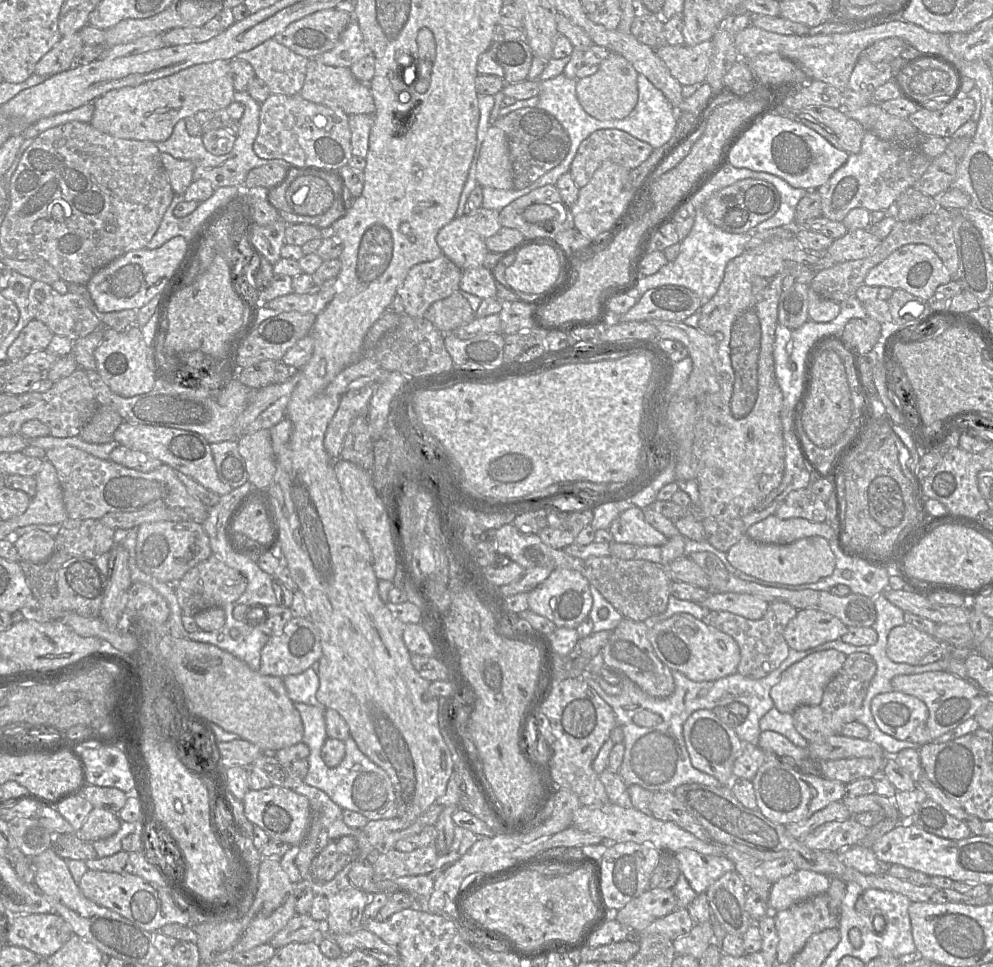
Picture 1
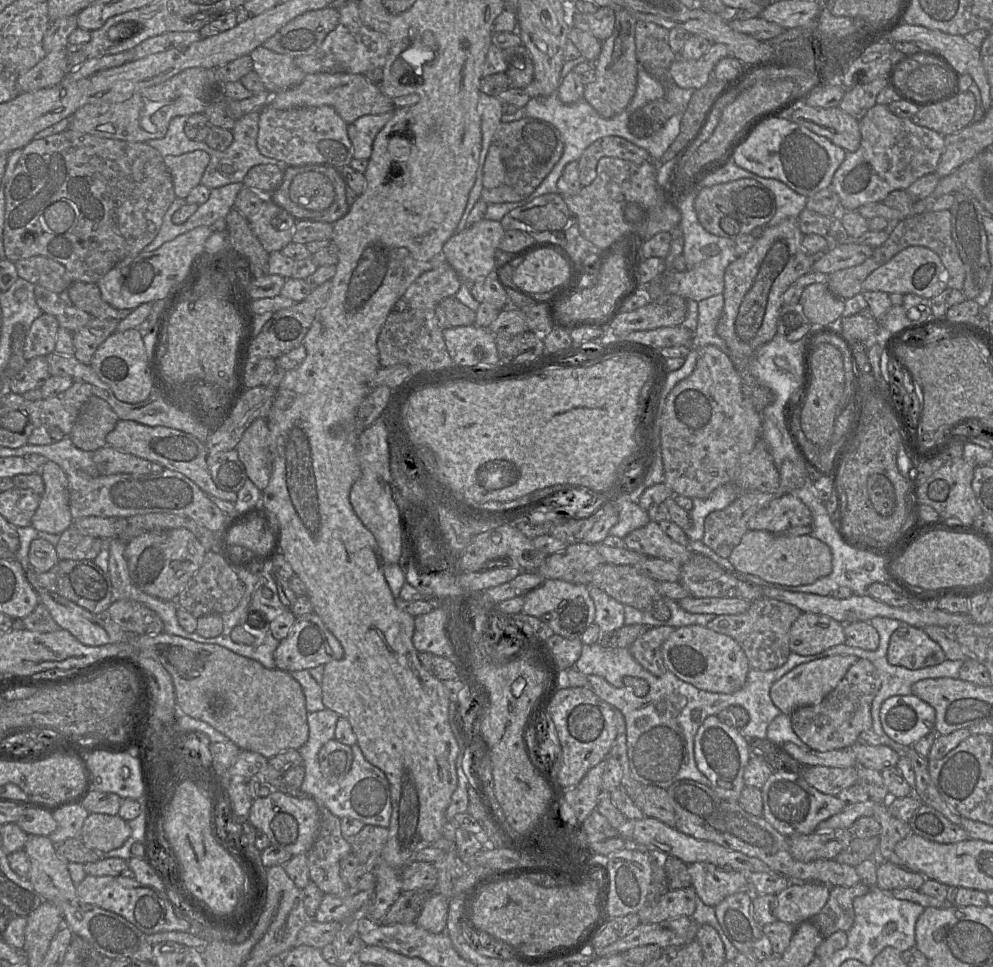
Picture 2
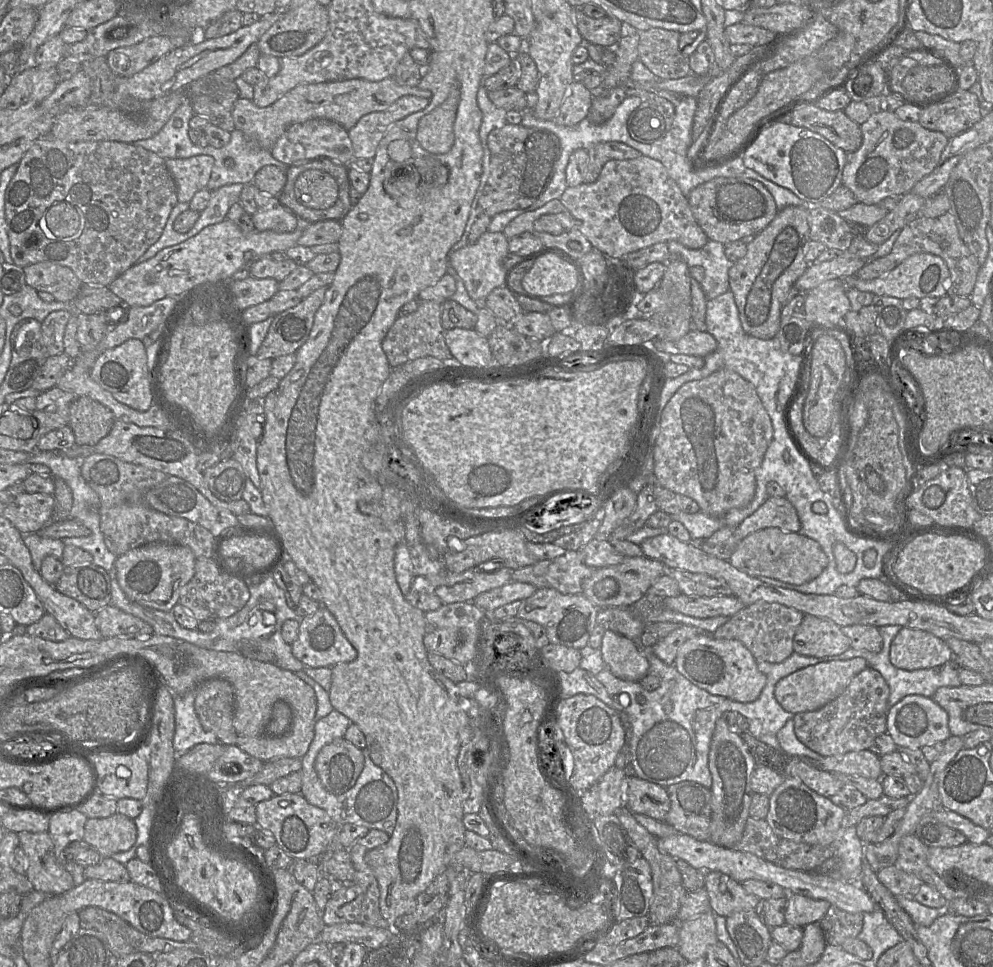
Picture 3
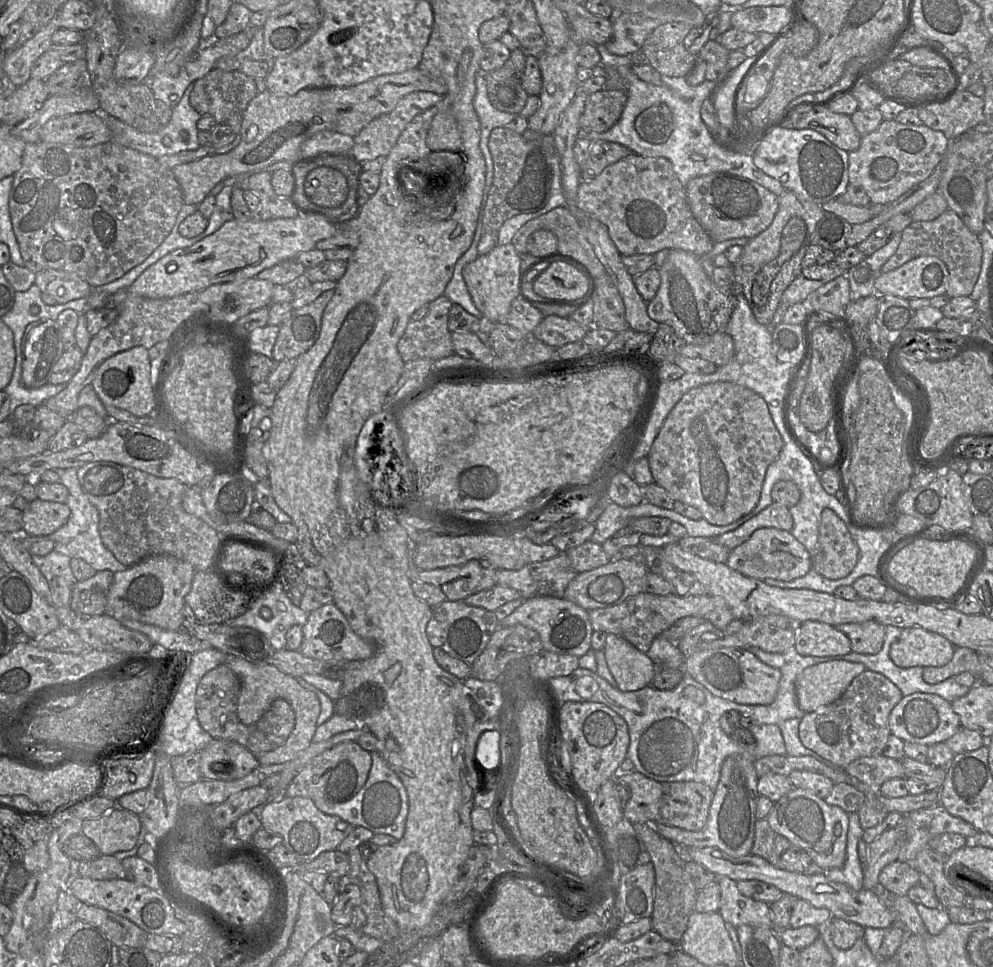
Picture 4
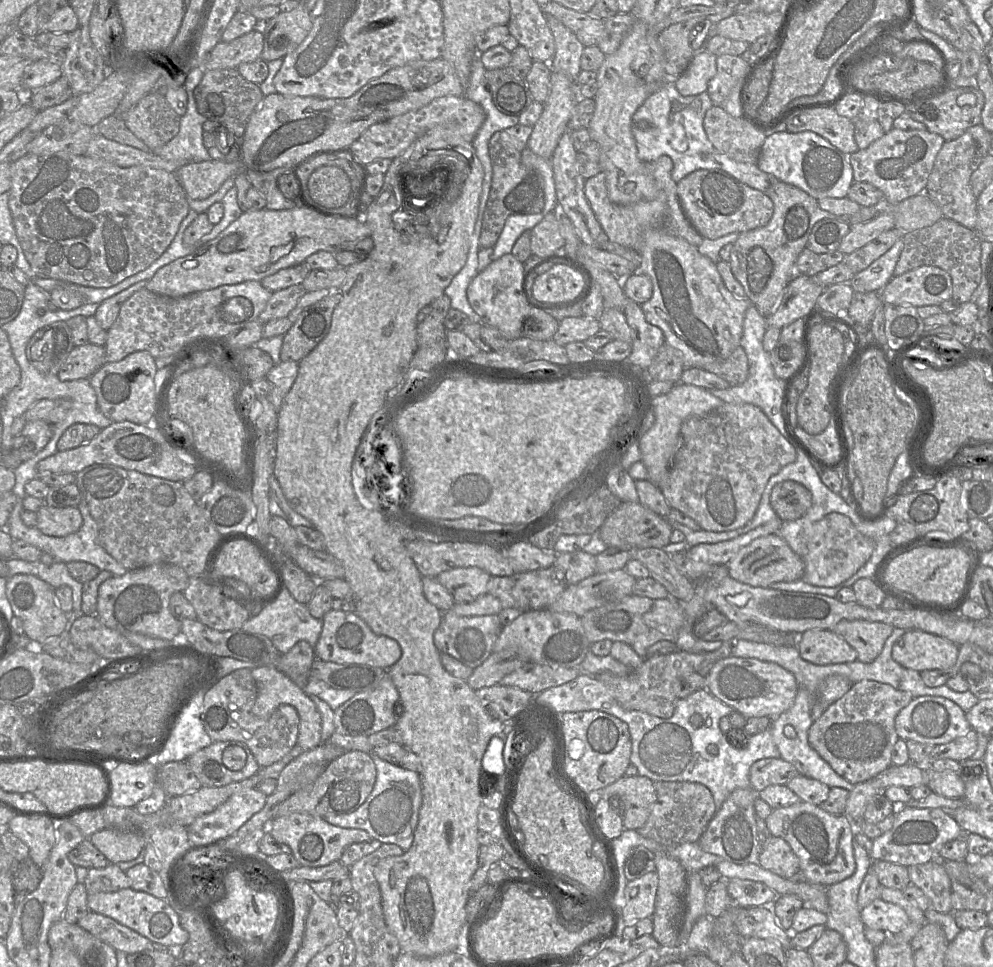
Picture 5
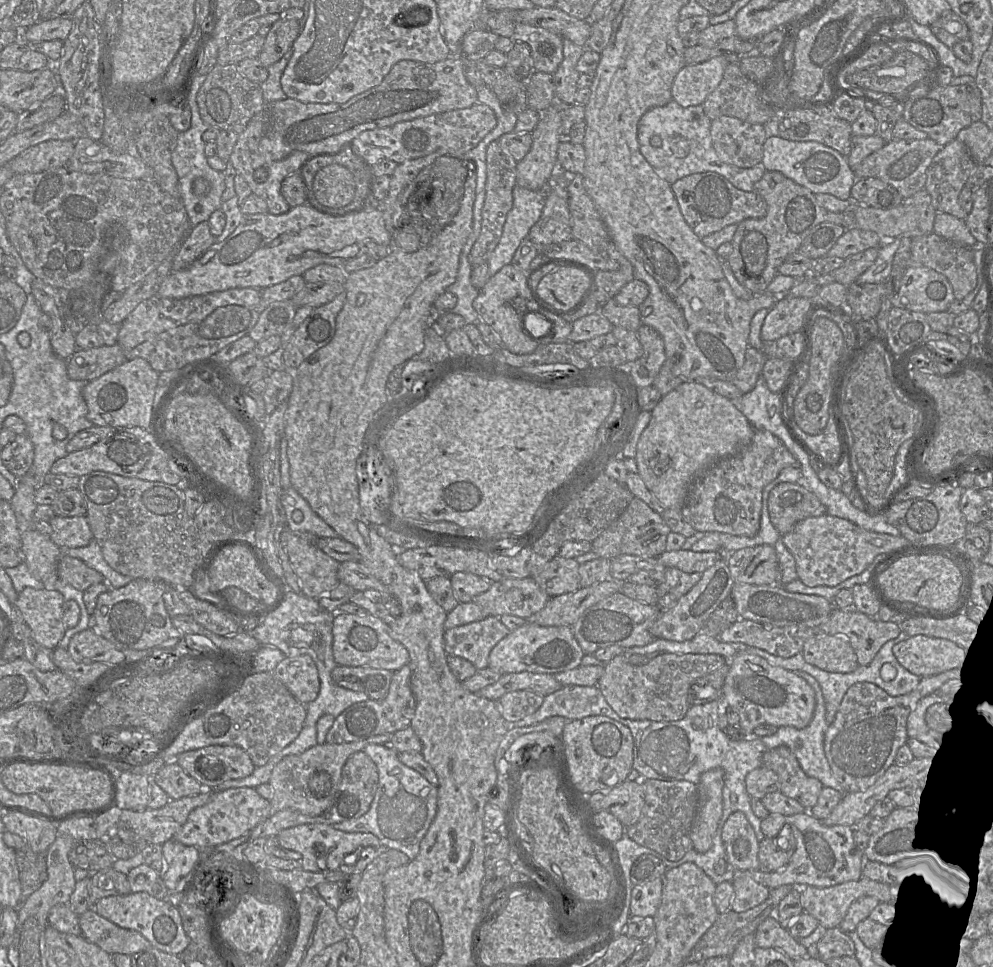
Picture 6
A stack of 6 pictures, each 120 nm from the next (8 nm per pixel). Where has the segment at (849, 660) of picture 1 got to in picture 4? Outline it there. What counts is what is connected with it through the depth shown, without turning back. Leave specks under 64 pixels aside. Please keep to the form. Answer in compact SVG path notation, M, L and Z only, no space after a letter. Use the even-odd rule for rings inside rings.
M866 669L852 680L836 701L805 714L799 724L800 741L840 769L858 758L882 755L891 735L890 712L902 698L902 692L892 681L881 673Z

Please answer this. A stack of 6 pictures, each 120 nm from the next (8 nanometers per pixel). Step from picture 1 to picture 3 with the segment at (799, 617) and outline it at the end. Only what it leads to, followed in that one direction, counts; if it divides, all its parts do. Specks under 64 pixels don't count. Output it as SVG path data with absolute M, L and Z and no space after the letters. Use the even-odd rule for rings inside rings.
M804 614L793 640L796 653L811 657L839 655L850 646L850 639L837 624L809 614Z

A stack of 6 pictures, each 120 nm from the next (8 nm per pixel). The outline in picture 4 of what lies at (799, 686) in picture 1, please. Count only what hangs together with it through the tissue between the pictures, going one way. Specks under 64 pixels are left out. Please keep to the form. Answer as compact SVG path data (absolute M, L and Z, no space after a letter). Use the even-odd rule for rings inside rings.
M850 661L823 662L807 667L797 677L795 692L799 707L806 713L815 712L836 701L852 680L866 670L862 663Z

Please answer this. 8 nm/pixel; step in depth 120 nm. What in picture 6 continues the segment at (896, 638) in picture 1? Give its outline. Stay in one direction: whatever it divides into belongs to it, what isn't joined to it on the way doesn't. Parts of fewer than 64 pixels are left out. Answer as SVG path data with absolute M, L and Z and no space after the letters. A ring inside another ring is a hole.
M916 635L894 645L893 654L909 672L926 677L958 667L966 650L948 639Z

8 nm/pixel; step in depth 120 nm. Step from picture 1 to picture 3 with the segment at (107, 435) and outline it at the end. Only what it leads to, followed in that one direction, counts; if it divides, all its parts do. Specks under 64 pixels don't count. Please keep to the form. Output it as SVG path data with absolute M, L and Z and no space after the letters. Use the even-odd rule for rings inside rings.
M76 397L70 406L69 426L77 445L96 445L109 434L115 417L110 409L88 397Z

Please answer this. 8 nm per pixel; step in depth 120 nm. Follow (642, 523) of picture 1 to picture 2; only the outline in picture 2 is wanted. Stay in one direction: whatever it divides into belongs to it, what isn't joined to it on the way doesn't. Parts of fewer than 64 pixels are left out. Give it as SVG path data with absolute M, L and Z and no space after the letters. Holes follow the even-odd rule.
M654 521L631 531L623 540L630 550L679 564L686 563L693 554L688 546L675 542Z

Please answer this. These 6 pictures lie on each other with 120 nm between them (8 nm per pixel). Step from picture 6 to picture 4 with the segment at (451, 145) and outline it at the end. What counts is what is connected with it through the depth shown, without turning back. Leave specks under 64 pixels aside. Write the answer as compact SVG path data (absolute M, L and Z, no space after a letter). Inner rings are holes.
M428 91L412 92L403 97L389 113L370 121L356 136L353 137L353 148L350 151L358 160L370 161L379 156L387 157L405 127L415 116L441 102L444 95Z

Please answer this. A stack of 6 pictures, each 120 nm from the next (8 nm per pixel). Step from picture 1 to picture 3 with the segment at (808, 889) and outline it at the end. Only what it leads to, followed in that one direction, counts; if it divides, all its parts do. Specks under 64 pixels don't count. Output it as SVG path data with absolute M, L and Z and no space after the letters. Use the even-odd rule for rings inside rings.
M800 894L787 895L785 924L805 927L810 923L819 923L831 904L826 900L815 900Z

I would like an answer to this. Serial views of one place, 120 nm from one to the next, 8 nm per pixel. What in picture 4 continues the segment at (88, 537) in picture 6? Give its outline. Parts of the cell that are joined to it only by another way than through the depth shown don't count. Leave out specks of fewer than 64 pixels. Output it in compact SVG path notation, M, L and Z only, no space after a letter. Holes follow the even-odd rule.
M37 498L29 502L22 513L25 535L48 536L68 521L71 511L66 503Z

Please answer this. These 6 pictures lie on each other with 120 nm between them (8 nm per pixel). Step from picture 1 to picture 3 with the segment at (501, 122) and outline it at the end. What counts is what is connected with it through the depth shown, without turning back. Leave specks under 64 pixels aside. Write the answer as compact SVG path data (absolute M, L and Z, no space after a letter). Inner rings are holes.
M508 124L493 129L487 138L490 150L490 175L478 201L478 215L485 213L489 217L514 209L526 209L536 203L546 192L554 165L560 155L560 143L552 132L520 124Z

